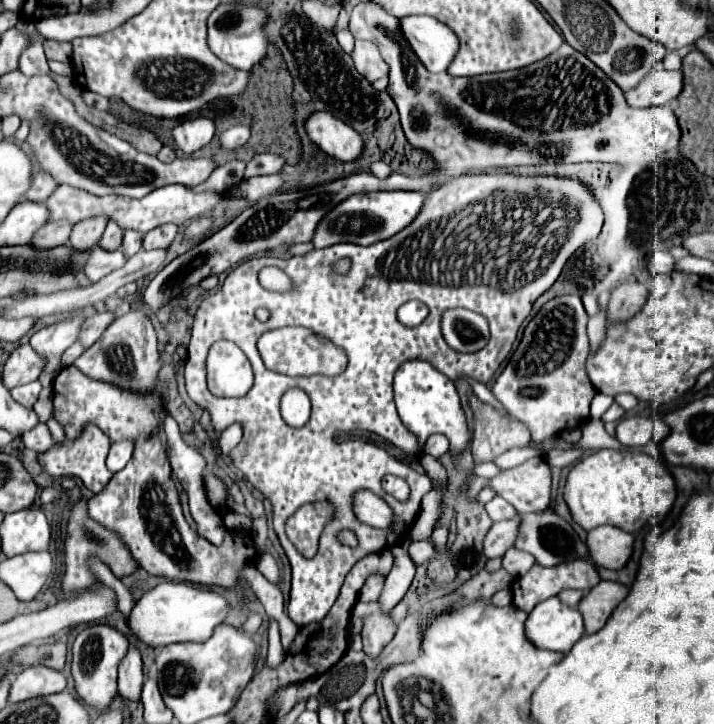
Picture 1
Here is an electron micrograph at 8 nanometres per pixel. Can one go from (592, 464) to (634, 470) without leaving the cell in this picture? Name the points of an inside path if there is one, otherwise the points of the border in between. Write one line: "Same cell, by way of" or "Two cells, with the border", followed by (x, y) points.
Same cell, by way of (620, 476)

